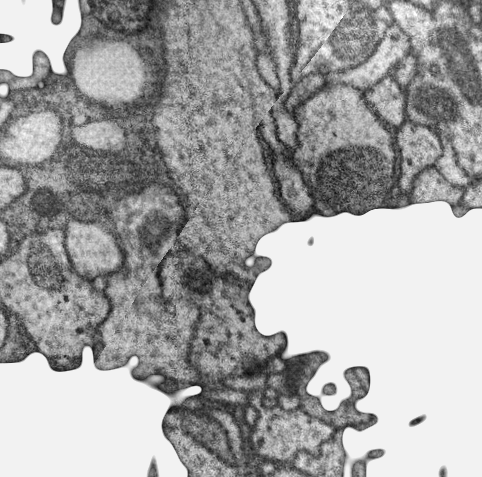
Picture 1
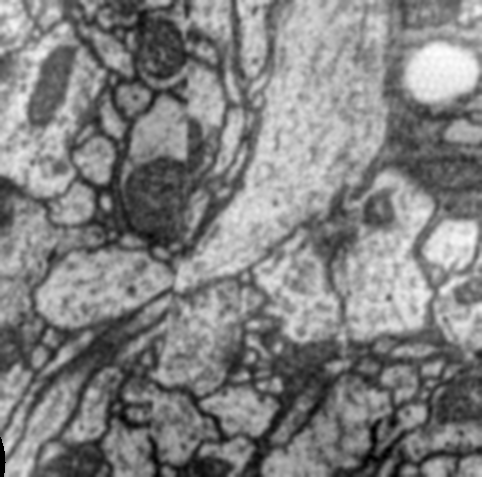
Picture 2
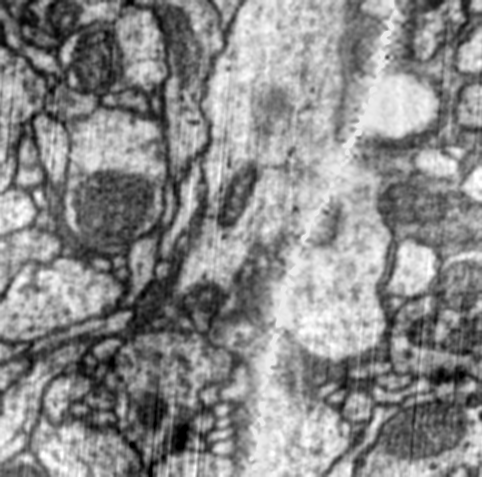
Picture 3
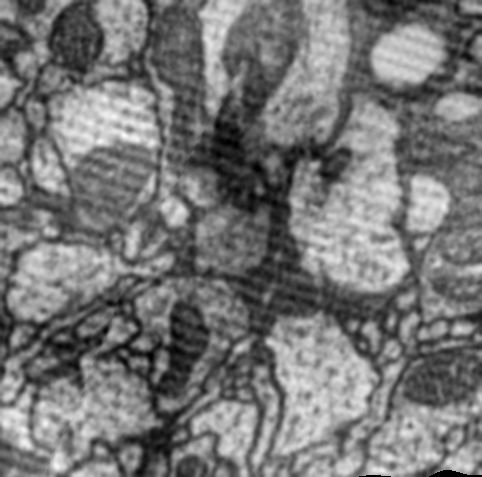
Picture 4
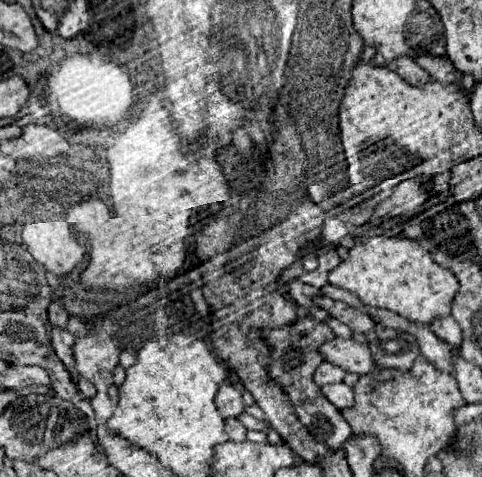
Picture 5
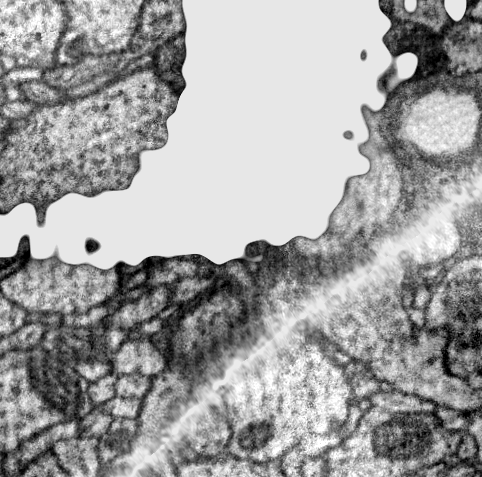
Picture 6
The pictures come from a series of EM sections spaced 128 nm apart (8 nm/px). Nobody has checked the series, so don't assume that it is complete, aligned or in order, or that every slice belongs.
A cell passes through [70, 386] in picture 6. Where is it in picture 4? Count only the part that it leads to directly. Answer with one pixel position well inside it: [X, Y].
[100, 399]

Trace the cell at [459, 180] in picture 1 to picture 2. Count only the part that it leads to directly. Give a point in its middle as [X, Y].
[90, 129]

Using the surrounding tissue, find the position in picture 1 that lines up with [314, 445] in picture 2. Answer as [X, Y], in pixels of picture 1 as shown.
[210, 475]

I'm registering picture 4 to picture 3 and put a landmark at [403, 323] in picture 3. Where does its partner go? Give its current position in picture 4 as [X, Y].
[421, 270]

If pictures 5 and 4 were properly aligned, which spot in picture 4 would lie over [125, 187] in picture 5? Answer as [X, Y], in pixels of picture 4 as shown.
[391, 152]

